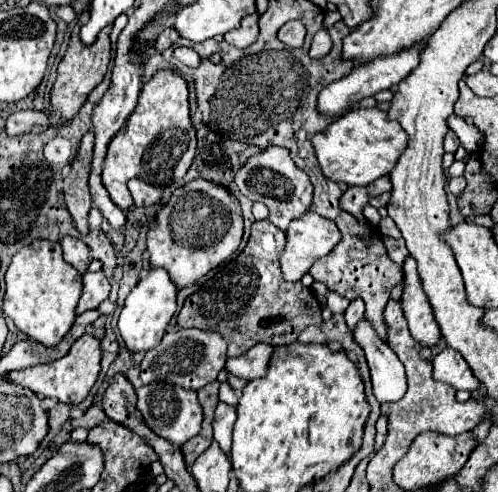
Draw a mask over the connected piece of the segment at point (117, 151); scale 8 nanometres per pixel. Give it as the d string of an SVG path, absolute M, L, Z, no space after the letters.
M173 68L157 70L153 78L143 84L135 110L123 124L123 130L119 130L119 134L107 148L107 158L101 174L103 186L107 188L115 206L119 206L121 210L129 210L133 206L127 187L131 178L139 178L153 186L169 186L185 176L195 158L195 152L197 138L189 116L187 82Z

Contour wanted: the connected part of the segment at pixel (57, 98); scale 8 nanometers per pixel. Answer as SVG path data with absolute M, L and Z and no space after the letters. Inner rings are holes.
M111 26L107 30L101 30L95 46L83 46L79 42L79 32L71 32L71 40L69 40L69 48L63 56L63 60L57 66L57 80L53 84L51 96L49 96L49 116L51 116L51 128L61 128L65 126L69 120L73 120L79 112L79 108L85 104L87 96L91 94L91 90L101 84L107 68L109 68L109 52L111 52L111 42L109 42L109 32Z

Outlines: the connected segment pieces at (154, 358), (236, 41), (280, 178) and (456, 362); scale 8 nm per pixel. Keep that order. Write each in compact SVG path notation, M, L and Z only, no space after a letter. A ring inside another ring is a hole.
M195 328L167 332L161 344L151 348L141 360L141 380L143 384L163 380L187 390L199 390L205 384L213 382L217 374L223 370L223 362L227 360L225 350L227 350L227 344L215 332L201 332Z
M253 12L249 16L245 16L239 24L237 30L229 30L225 34L225 40L237 48L247 48L251 46L251 42L255 42L257 34L259 34L259 28L257 28L257 20L259 20L259 14Z
M269 146L269 148L261 150L259 154L251 156L237 170L235 184L241 190L241 194L247 196L251 202L263 202L271 212L269 220L281 230L287 230L287 226L293 218L303 216L309 210L311 198L313 198L313 186L311 186L307 174L303 174L295 166L295 162L289 156L289 150L285 150L281 146Z
M445 348L443 352L439 352L433 358L433 374L439 382L447 382L455 390L473 392L481 386L481 382L473 376L473 372L467 366L467 362L463 360L463 356L459 352L455 352L453 348Z

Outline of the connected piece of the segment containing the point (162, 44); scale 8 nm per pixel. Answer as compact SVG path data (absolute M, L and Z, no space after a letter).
M167 28L167 30L163 30L159 36L157 36L157 42L155 42L155 48L157 48L157 52L163 52L163 50L167 50L175 40L179 38L179 34L173 30L173 28Z

